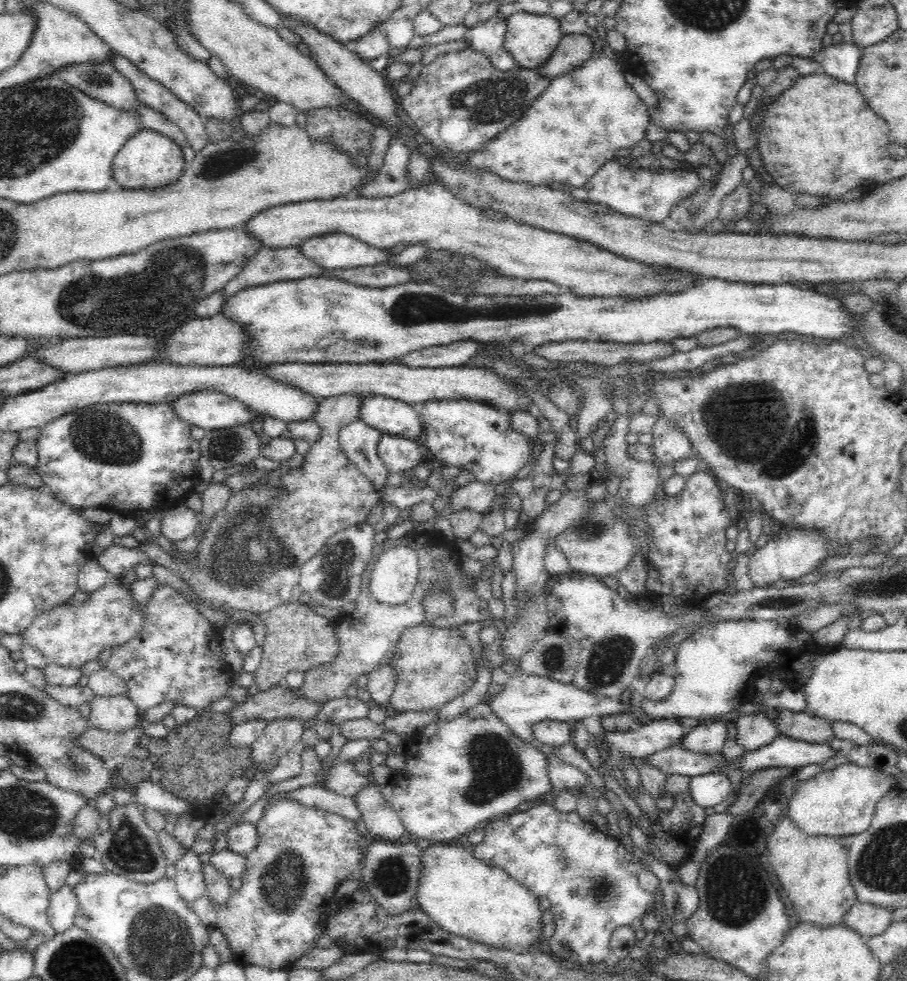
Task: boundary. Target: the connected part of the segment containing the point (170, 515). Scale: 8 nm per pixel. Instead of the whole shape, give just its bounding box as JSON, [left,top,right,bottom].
[160,502,199,542]

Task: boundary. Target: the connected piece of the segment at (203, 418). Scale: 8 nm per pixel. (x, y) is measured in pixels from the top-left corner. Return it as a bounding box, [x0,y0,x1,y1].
[168,391,260,431]

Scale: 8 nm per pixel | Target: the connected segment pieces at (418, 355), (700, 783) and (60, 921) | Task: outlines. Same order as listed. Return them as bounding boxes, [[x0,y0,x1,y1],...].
[[401,340,480,368],[689,772,733,808],[47,884,77,934]]

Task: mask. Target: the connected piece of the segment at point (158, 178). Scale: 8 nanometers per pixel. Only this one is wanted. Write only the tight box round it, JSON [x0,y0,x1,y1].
[112,129,185,189]

